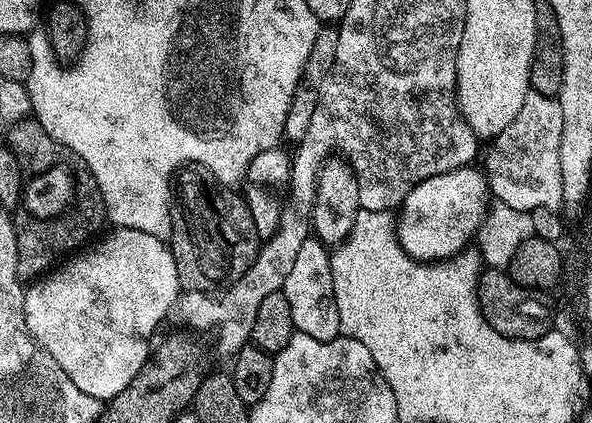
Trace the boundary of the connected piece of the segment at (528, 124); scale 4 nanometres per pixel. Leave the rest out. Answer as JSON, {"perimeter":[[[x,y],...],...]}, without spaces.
{"perimeter":[[[530,89],[520,112],[516,112],[516,120],[489,143],[484,165],[489,193],[509,208],[558,210],[562,206],[560,132],[564,132],[564,112],[560,112],[557,97]]]}

